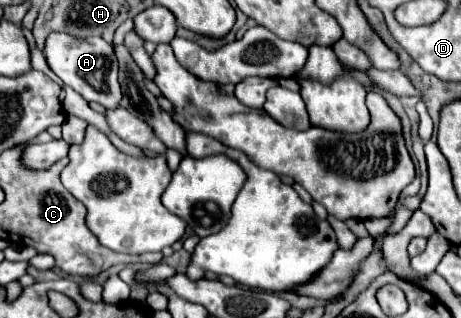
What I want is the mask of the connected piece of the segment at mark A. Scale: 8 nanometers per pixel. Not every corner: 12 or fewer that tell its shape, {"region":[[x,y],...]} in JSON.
{"region":[[50,33],[50,69],[88,103],[118,107],[114,47]]}

